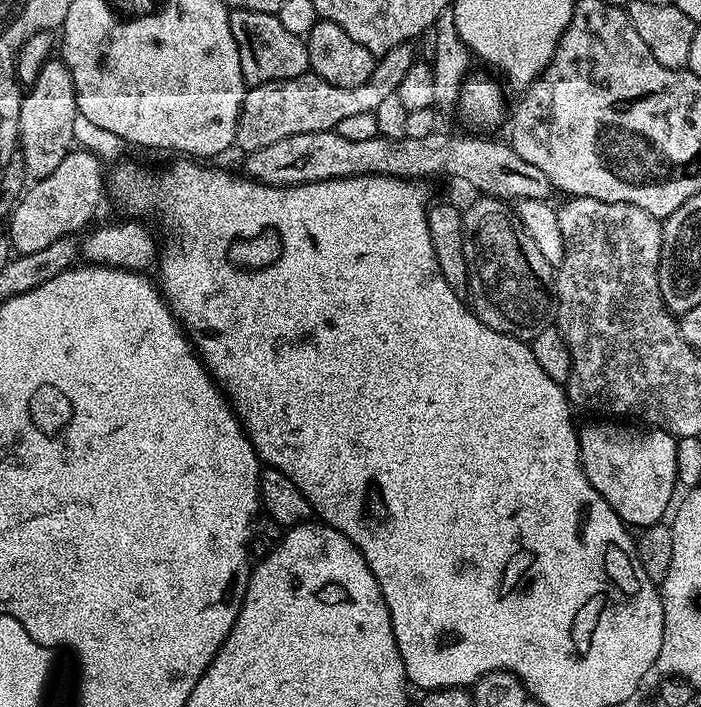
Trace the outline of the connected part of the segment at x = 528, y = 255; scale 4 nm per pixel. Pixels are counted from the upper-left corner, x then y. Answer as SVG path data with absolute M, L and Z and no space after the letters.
M487 194L476 199L480 200L463 209L470 307L490 330L530 342L554 320L554 266L546 262L504 200Z

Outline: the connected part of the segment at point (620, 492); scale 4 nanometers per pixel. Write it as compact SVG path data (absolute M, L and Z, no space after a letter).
M604 418L597 420L600 420L597 424L588 424L578 432L580 461L586 470L586 478L590 478L594 490L606 498L608 505L620 515L625 525L643 530L661 523L669 515L672 495L678 489L677 437L651 426L609 422Z

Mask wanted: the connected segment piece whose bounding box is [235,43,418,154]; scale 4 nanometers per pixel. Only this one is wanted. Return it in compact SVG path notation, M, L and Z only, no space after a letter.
M411 43L394 46L384 56L379 57L366 82L353 88L339 88L315 74L305 74L298 78L275 80L249 87L244 93L240 107L240 121L236 127L237 149L247 154L262 150L262 146L274 146L290 134L310 134L311 132L330 132L336 129L342 118L351 118L353 114L375 112L386 98L396 94L406 70L417 63L418 56Z

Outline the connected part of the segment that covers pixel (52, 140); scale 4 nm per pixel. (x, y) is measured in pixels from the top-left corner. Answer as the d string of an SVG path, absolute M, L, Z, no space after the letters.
M53 58L42 66L42 74L23 93L20 102L20 143L18 154L24 163L24 171L33 181L54 174L54 169L62 163L62 158L74 148L74 118L76 110L76 91L70 78L70 70L63 59Z

